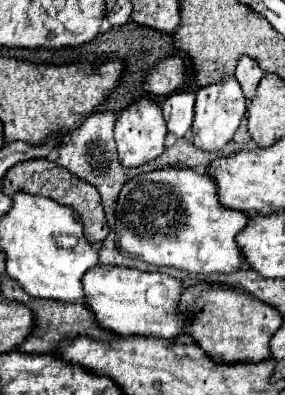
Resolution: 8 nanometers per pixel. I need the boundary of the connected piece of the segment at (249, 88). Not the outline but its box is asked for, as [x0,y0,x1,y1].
[236,57,264,99]

